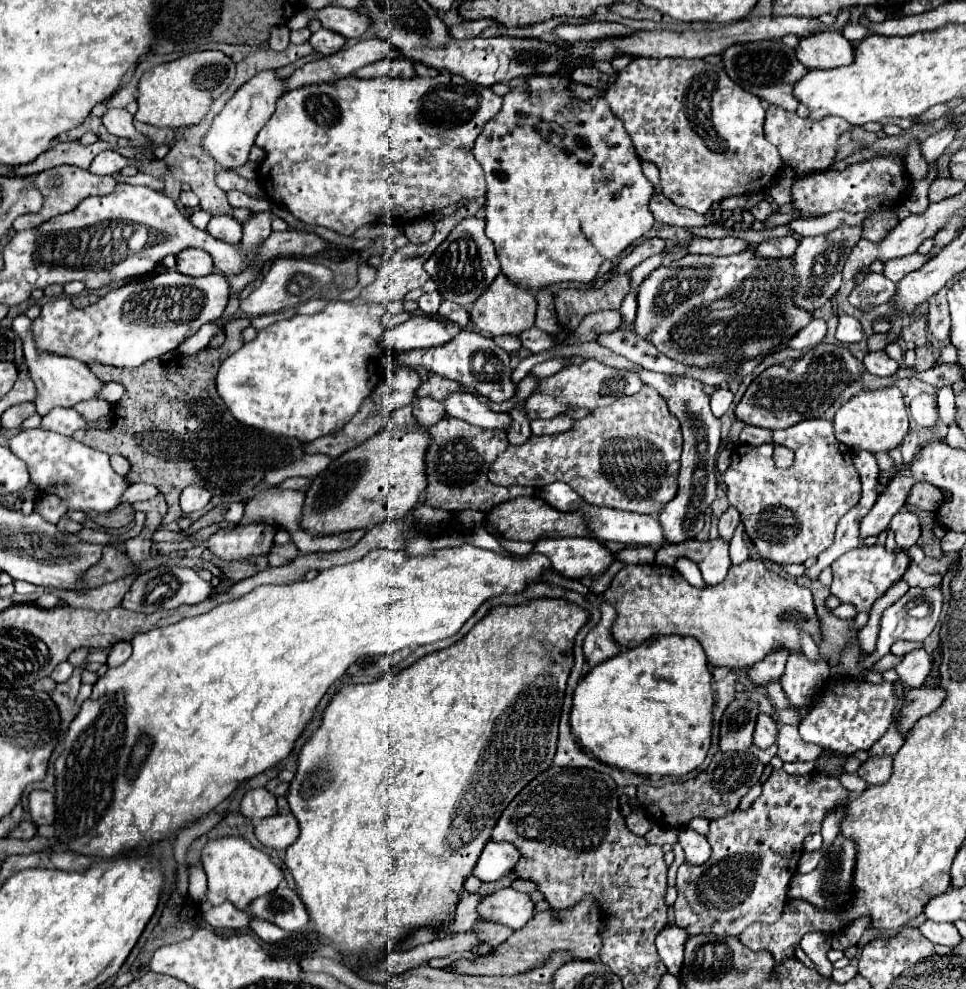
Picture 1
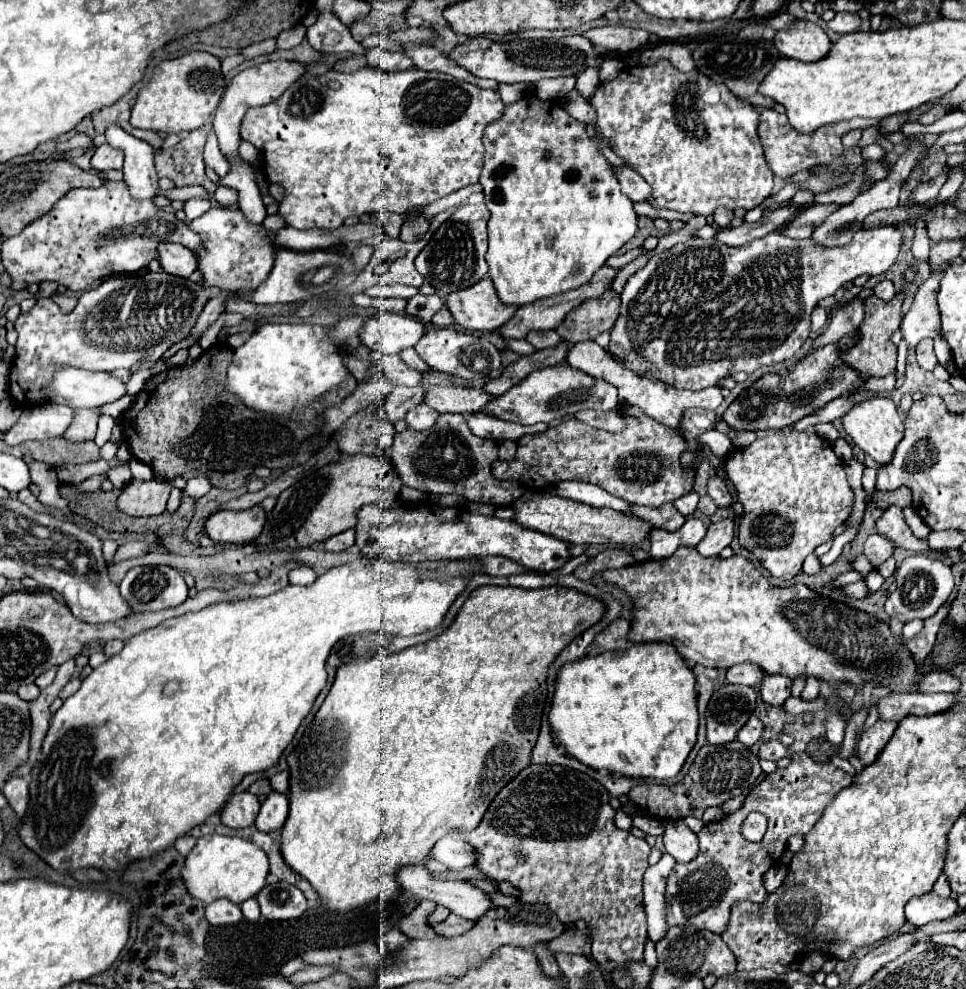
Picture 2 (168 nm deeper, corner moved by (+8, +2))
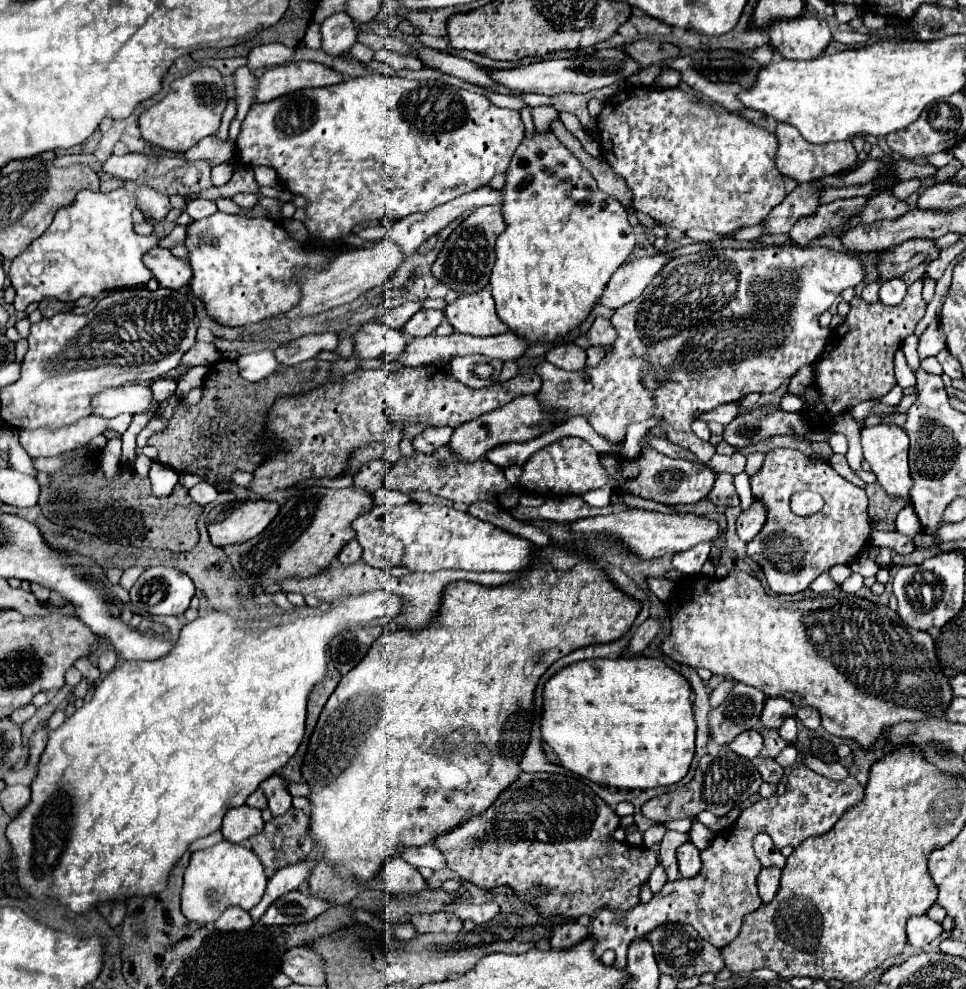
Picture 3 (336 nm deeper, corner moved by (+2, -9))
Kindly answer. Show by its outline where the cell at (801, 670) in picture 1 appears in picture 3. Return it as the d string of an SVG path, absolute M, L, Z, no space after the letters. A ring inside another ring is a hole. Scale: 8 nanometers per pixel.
M769 696L765 700L761 722L767 728L779 728L783 724L783 720L795 712L797 712L797 708L795 708L795 704L791 704L791 700L787 700L783 696Z

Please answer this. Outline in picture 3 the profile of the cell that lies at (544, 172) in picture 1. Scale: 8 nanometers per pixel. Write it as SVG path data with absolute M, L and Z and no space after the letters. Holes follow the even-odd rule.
M547 128L543 134L541 132L533 132L533 138L525 138L521 140L521 144L517 146L509 168L505 172L505 186L503 186L503 204L501 204L501 212L505 218L507 228L503 230L503 234L497 238L497 250L495 250L495 266L491 272L491 294L495 298L495 306L497 306L497 314L499 318L515 332L519 332L521 336L529 338L531 344L535 342L545 342L545 340L559 340L565 334L569 334L573 328L577 328L591 312L593 304L597 302L597 298L601 296L603 288L607 286L609 278L613 276L613 272L629 258L629 254L635 248L635 234L633 234L633 226L627 220L627 208L611 194L599 190L595 178L591 176L591 172L587 168L583 168L581 160L553 134L551 128Z

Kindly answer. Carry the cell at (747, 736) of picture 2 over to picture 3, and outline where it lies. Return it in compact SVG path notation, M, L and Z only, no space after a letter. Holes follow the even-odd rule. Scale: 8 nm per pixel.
M747 730L741 736L737 736L737 740L729 744L729 748L733 752L737 752L739 756L753 760L763 748L763 738L761 738L761 734L757 730Z

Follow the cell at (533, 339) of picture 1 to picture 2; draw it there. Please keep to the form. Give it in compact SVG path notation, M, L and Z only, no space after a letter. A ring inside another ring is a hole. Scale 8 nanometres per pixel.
M537 331L537 333L529 333L527 341L533 343L535 349L549 349L553 345L559 345L563 339L555 331Z

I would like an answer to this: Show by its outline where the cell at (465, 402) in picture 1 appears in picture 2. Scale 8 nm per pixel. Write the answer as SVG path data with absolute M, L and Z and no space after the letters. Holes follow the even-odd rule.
M473 413L473 415L469 415L467 423L469 423L469 429L477 437L485 437L485 439L493 439L493 441L505 441L505 439L519 441L519 437L523 437L527 433L541 433L541 431L547 429L545 423L523 427L523 425L517 425L517 423L501 421L497 417L485 415L485 413Z

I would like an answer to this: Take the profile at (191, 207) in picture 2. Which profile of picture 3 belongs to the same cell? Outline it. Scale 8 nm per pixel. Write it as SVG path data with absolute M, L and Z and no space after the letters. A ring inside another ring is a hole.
M191 200L187 204L185 212L191 216L191 220L201 220L201 218L207 218L207 216L215 214L217 206L211 200Z

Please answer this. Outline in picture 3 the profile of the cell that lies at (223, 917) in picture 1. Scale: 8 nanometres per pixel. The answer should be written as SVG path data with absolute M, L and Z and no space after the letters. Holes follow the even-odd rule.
M229 906L217 920L215 920L215 928L221 932L243 932L249 930L253 924L249 912L245 912L239 906Z

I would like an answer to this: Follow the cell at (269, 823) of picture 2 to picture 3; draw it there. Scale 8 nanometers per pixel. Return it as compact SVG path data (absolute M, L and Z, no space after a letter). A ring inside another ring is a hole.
M271 776L267 778L261 788L269 800L269 810L273 816L281 816L283 812L287 812L291 808L291 794L285 790L285 780L279 776Z

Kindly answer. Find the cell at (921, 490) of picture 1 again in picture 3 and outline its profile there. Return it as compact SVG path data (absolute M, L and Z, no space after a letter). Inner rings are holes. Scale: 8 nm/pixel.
M879 484L867 486L867 496L869 496L869 516L871 516L871 526L875 530L885 530L893 532L895 530L895 518L897 514L909 506L907 500L901 498L889 498L887 492Z

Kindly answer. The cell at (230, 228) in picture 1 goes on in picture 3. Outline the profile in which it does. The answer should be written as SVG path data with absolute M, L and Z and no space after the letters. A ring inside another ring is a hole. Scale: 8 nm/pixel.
M223 212L191 222L185 246L189 248L189 264L193 268L193 278L189 284L191 292L205 302L209 316L227 326L245 326L285 314L287 308L293 308L295 300L299 300L299 292L287 284L287 280L291 280L291 268L295 268L295 264L323 264L323 260L329 260L331 256L327 248L305 248L303 252L303 248L291 240L283 226L273 224L269 218L241 218Z

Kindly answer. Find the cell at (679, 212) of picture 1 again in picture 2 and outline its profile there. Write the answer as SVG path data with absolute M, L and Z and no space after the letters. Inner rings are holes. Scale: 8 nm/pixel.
M613 165L617 181L623 189L623 193L631 199L631 201L645 201L649 197L649 185L645 183L645 179L641 175L637 175L635 169L629 167L617 167Z

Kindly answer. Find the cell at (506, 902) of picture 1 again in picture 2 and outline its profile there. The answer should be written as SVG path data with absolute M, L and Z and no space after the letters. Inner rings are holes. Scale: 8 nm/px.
M419 863L401 867L397 871L397 883L401 885L403 891L409 891L411 895L415 895L419 899L433 899L437 905L449 907L455 915L471 919L471 921L477 921L481 915L485 915L493 907L489 897L487 897L487 893L483 893L481 889L471 887L465 881L443 881L443 879L437 879L437 877L433 877L433 873L429 873L425 869L425 865L419 865Z

